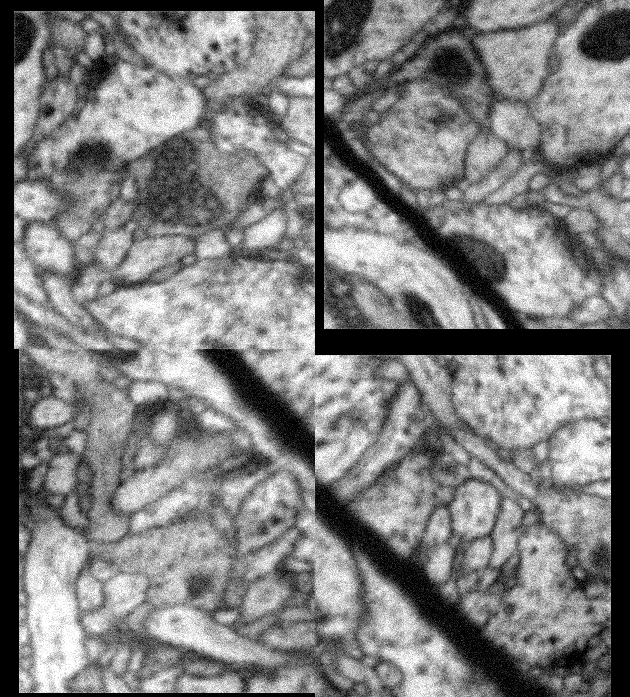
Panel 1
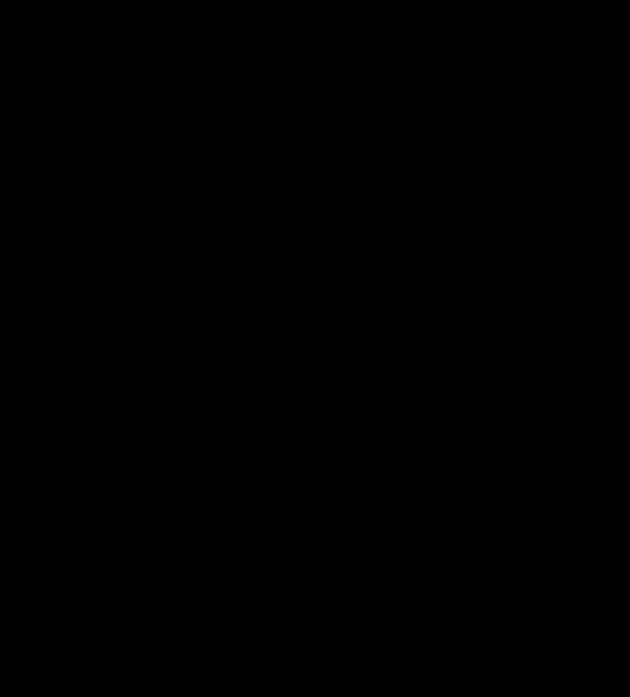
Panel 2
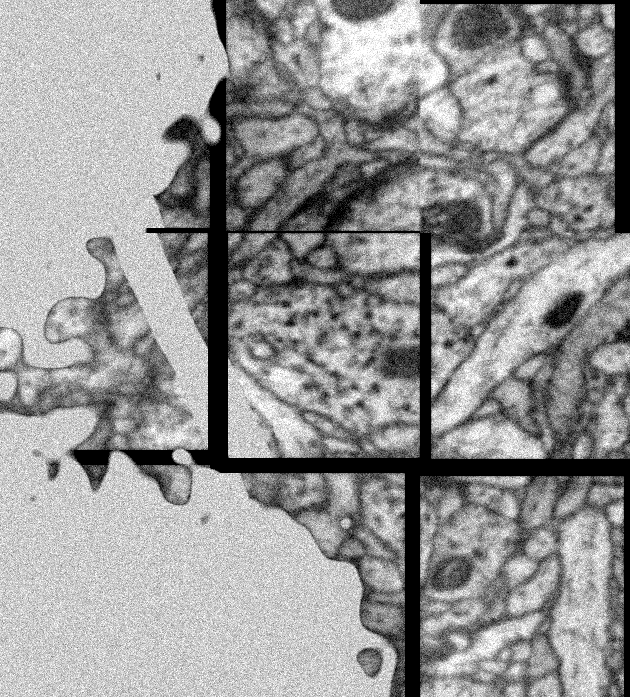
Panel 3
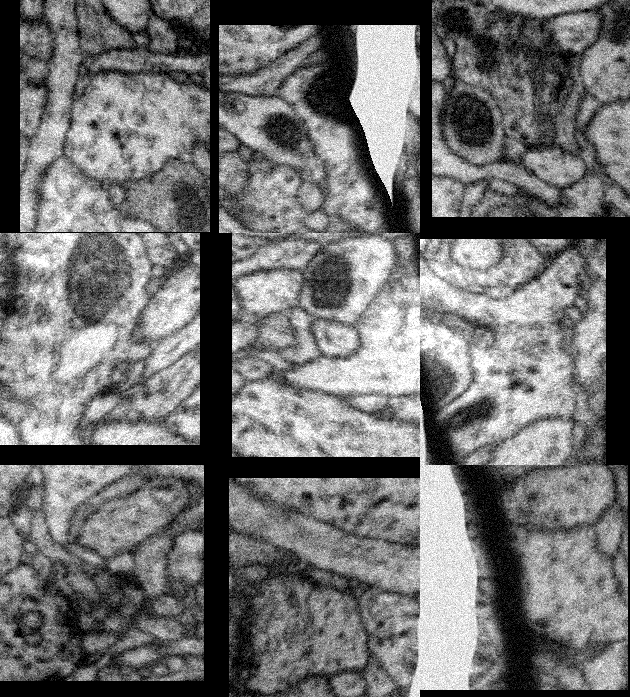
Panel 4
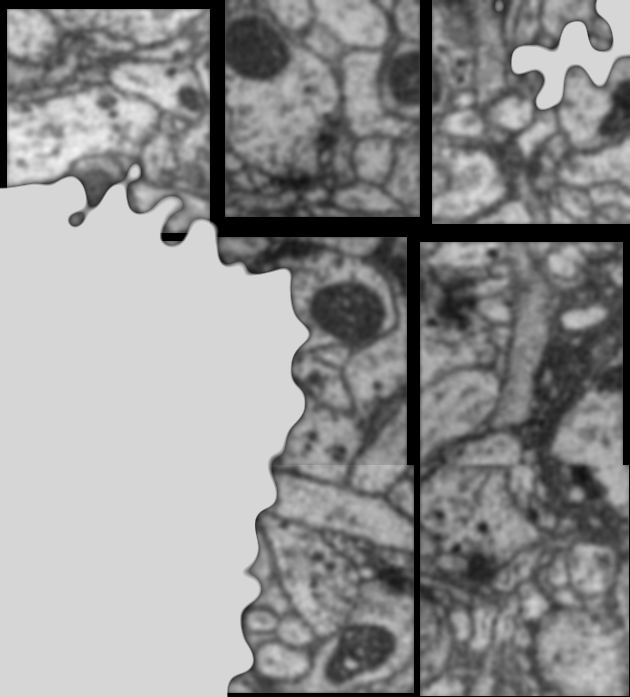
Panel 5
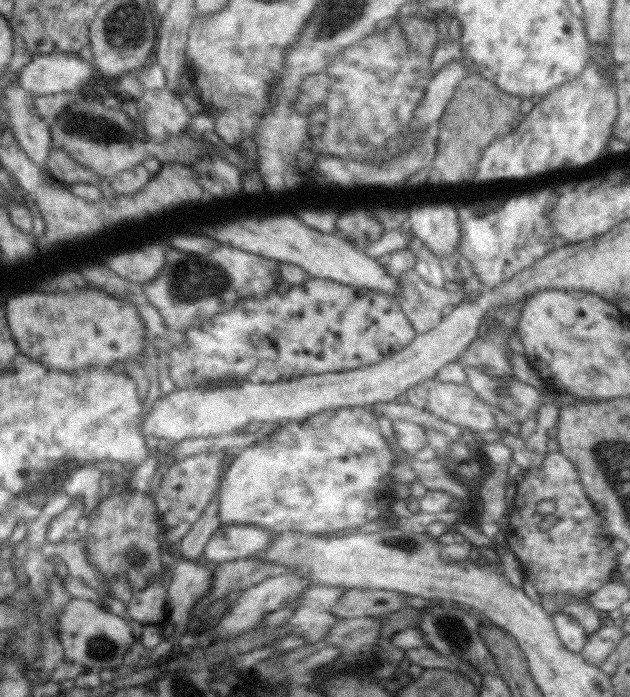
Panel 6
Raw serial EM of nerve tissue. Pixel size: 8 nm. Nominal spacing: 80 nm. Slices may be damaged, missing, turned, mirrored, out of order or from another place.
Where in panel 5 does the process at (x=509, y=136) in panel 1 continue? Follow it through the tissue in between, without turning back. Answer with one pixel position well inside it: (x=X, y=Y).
(x=366, y=119)

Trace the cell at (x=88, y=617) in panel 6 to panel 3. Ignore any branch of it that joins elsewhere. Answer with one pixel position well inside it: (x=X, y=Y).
(x=529, y=598)

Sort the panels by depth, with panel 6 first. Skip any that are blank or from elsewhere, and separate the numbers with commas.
6, 4, 5, 3, 1

